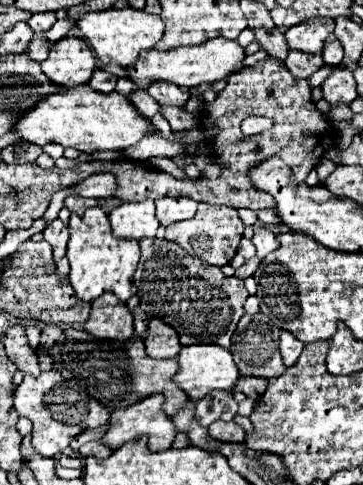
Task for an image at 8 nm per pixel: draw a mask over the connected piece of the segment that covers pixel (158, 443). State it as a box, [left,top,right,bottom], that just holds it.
[101,394,177,452]

